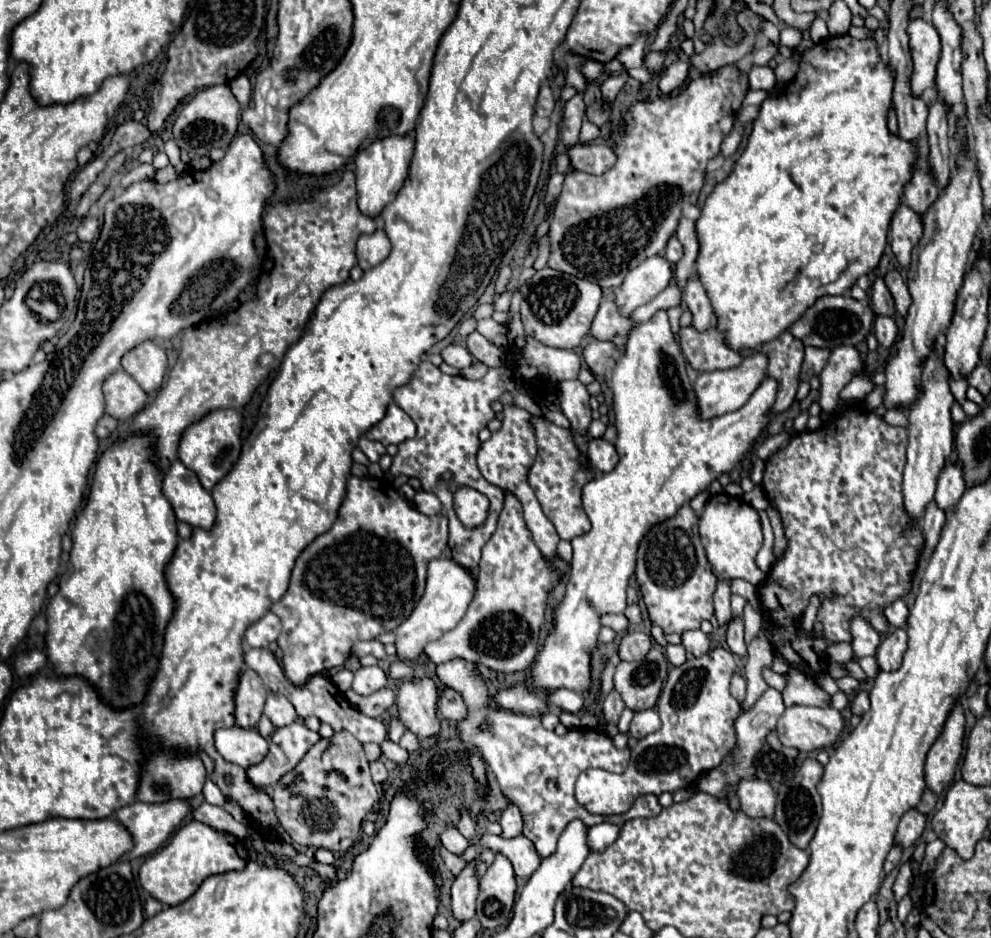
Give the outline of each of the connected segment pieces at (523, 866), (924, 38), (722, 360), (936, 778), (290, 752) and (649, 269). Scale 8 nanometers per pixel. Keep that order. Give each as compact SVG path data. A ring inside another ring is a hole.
M485 834L481 836L481 840L483 840L483 846L481 846L483 850L499 850L501 854L505 854L515 868L515 876L519 878L529 878L541 864L541 858L533 848L533 842L527 840L523 834L509 840L501 836Z
M913 20L907 28L907 34L913 58L911 94L921 96L923 90L935 86L935 66L941 54L941 40L933 24L927 20Z
M691 326L681 328L681 348L683 348L685 358L691 362L691 366L697 372L735 368L743 360L743 354L733 352L725 346L723 334L717 328L713 328L709 332L697 332ZM689 340L697 340L701 346L699 348L685 348L685 344Z
M957 702L957 706L945 722L941 736L931 746L925 762L925 784L937 796L951 784L955 776L955 768L963 750L963 730L965 716L961 704Z
M303 724L277 728L271 736L269 754L265 756L265 760L247 770L249 780L253 780L253 784L257 784L259 788L277 784L279 778L291 772L307 754L307 750L319 740L321 736L317 732L311 732Z
M651 256L629 270L623 284L615 290L615 304L623 316L629 316L641 304L657 296L671 280L673 272L665 258Z

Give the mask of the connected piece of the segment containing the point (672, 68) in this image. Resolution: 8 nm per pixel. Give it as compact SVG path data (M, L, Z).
M677 60L665 68L665 74L659 78L657 86L659 86L661 94L671 94L687 80L687 76L689 76L689 66L685 62Z

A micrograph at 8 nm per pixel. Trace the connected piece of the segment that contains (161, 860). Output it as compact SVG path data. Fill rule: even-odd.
M193 820L183 824L169 840L169 844L145 858L145 862L139 868L139 884L161 904L175 906L193 896L193 892L205 878L231 870L243 870L245 864L247 850L243 842L239 842L231 834L213 830L211 826Z

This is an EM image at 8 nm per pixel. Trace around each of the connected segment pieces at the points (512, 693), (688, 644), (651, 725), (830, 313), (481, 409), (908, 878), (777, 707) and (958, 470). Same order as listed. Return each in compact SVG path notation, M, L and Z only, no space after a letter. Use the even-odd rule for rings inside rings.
M659 310L649 322L633 328L629 340L623 348L621 358L615 362L611 372L611 392L613 392L613 410L615 410L615 426L617 426L617 452L619 464L613 472L601 474L599 478L587 482L583 486L583 508L591 520L591 530L583 536L571 540L573 560L571 572L565 586L565 596L553 608L553 628L545 636L541 650L535 656L529 676L515 686L503 688L495 694L495 702L501 710L509 710L513 714L523 716L543 716L549 710L547 696L551 690L567 688L577 694L589 690L591 686L591 652L597 646L601 616L603 614L621 614L627 608L625 590L629 578L635 574L637 548L643 536L651 530L651 526L665 522L677 514L677 510L689 502L699 492L705 492L713 480L721 474L731 472L753 448L755 440L763 434L763 430L771 424L771 408L777 398L779 384L775 378L765 378L761 386L753 392L749 402L735 412L727 412L709 420L703 420L697 410L697 398L693 384L685 372L685 358L673 338L669 328L667 312Z
M693 630L693 632L685 632L683 634L683 646L685 650L689 650L693 656L703 656L709 648L711 648L711 640L707 634L703 634L701 630Z
M651 708L651 710L641 710L633 716L629 732L631 732L633 738L643 738L643 736L659 730L659 726L661 726L659 714L657 714L657 710Z
M849 294L841 296L821 296L791 328L789 332L803 342L803 346L817 346L817 348L835 348L841 344L853 344L859 346L865 342L867 334L873 328L875 312L861 304L859 300L851 298Z
M423 360L411 380L405 386L395 388L393 400L399 408L403 408L411 420L417 426L415 438L409 438L399 444L399 452L393 458L391 474L399 476L405 474L409 478L419 478L425 492L435 494L443 504L443 514L449 518L449 548L453 554L453 560L459 564L465 564L465 568L473 568L477 572L479 560L481 560L481 548L491 538L491 534L497 528L497 518L503 508L505 492L493 484L489 484L475 462L477 446L481 446L479 432L487 426L489 420L495 418L495 412L491 410L491 402L499 400L501 394L515 388L513 372L507 368L489 368L489 372L481 380L467 380L463 376L447 376L437 366L433 366L429 360ZM459 486L471 486L479 492L483 492L489 502L489 516L483 526L475 530L467 530L455 510L453 510L453 494Z
M907 860L899 866L899 874L897 874L897 880L895 880L895 886L893 886L897 900L901 900L905 894L909 894L911 882L913 882L913 870L911 870L911 860Z
M769 688L765 696L761 696L749 710L741 710L741 714L735 720L735 748L743 750L743 766L737 762L737 784L741 778L757 778L755 774L755 756L761 752L765 738L771 730L775 730L775 724L779 716L785 712L781 692L775 688Z
M951 462L951 464L943 466L943 470L937 478L937 492L935 492L935 500L937 500L939 508L949 512L949 508L953 508L953 504L957 504L957 500L963 496L963 492L965 492L963 466L959 462Z

